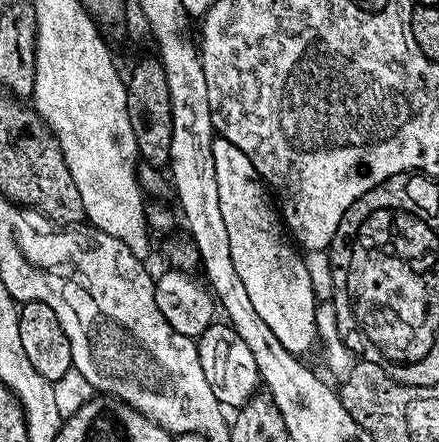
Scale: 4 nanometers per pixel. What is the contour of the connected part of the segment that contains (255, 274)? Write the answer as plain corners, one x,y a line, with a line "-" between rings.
216,136
213,165
217,171
217,199
221,203
221,216
225,218
225,228
229,234
233,267
237,267
241,283
245,283
245,291
257,315
265,319
265,327
277,335
281,347
290,353
304,355
317,345
317,302
300,250
285,236
285,226
278,208
273,204
272,194
241,147
233,147
229,139

